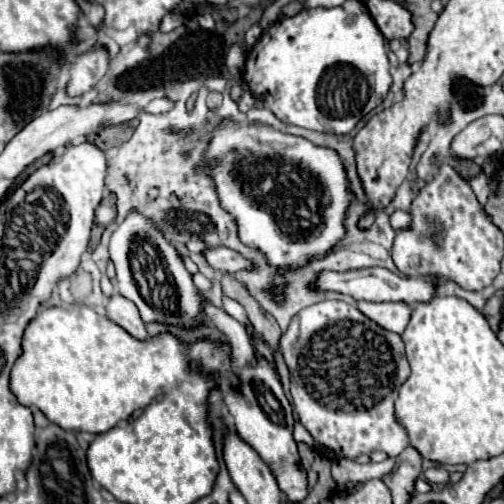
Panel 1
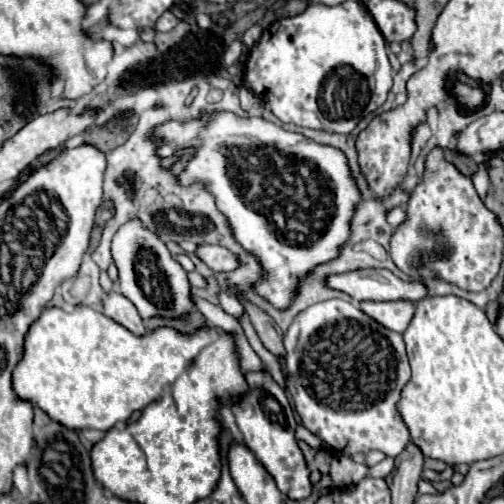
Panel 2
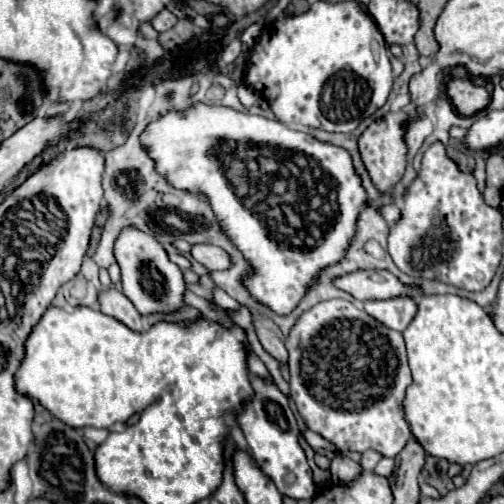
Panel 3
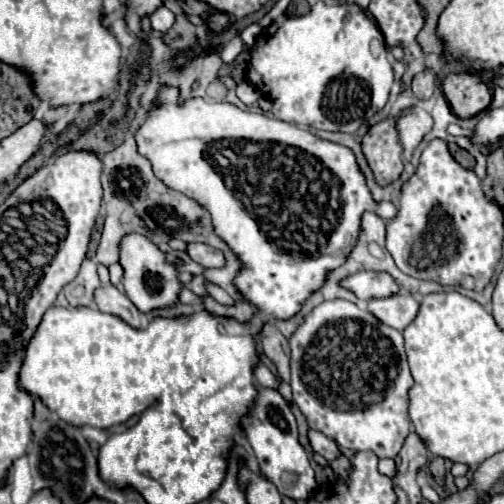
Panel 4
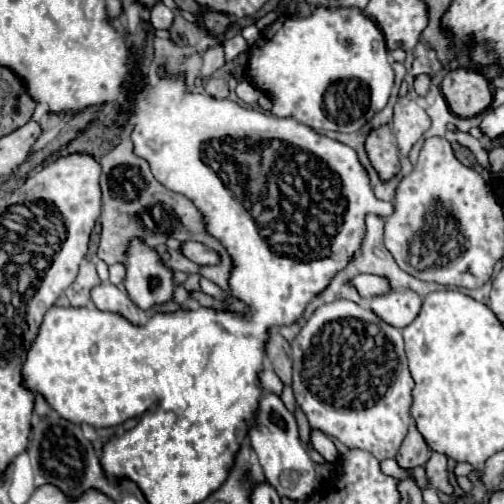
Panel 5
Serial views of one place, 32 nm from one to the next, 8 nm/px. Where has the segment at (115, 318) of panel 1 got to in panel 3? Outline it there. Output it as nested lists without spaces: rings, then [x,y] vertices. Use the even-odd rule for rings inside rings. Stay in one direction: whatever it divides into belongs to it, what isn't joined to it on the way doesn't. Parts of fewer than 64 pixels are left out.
[[[116,288],[102,290],[98,300],[100,300],[100,310],[104,314],[116,318],[118,322],[122,322],[124,326],[128,326],[134,332],[144,332],[142,316],[138,314],[134,304],[120,290],[116,290]]]

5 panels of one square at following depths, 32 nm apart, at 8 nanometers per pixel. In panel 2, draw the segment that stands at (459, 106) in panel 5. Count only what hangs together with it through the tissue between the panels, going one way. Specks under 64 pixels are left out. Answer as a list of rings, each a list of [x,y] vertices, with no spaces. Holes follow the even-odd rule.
[[[462,82],[454,84],[452,94],[458,98],[460,106],[464,106],[466,110],[476,110],[484,102],[484,92],[480,88],[472,88],[472,86],[466,86]]]

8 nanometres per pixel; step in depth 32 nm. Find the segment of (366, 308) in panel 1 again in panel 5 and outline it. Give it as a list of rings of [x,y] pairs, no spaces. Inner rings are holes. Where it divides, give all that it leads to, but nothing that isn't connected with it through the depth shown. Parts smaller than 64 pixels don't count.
[[[392,290],[386,296],[374,296],[370,300],[370,310],[398,330],[406,328],[418,316],[420,306],[422,300],[412,290]]]

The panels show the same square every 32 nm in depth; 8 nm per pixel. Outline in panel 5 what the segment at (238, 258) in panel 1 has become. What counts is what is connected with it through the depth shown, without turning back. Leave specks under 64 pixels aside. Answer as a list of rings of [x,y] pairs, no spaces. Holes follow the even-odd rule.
[[[184,242],[182,252],[184,252],[186,258],[190,258],[192,262],[196,262],[200,266],[216,266],[216,264],[220,264],[220,254],[210,250],[208,246],[204,246],[200,242]]]

